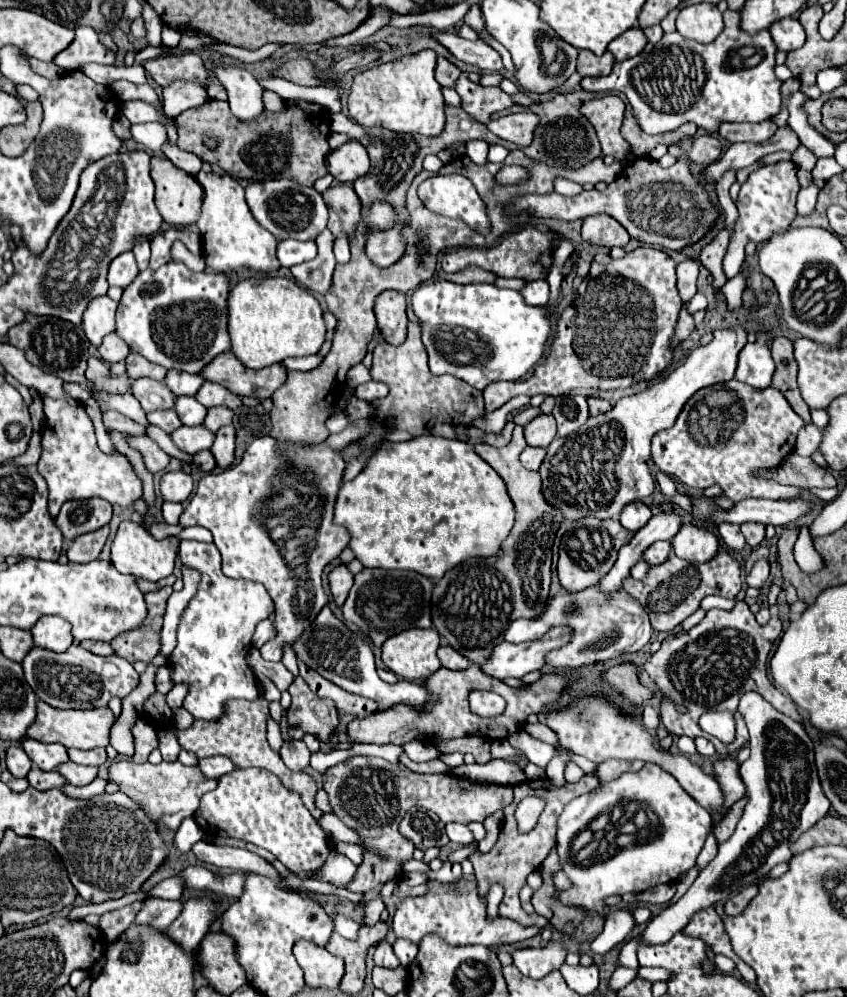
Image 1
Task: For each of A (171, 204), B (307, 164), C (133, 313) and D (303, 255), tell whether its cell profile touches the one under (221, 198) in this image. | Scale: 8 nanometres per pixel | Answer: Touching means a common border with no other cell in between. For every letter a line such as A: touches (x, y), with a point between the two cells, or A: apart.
A: touches (202, 197)
B: touches (225, 171)
C: touches (218, 271)
D: touches (276, 255)

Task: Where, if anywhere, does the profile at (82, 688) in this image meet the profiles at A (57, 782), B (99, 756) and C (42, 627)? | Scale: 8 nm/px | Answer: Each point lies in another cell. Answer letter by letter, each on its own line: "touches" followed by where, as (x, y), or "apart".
A: apart
B: apart
C: touches (53, 650)

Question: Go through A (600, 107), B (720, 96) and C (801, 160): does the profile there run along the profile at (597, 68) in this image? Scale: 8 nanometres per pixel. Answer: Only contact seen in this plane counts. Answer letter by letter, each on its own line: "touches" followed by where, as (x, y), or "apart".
A: apart
B: touches (602, 75)
C: apart

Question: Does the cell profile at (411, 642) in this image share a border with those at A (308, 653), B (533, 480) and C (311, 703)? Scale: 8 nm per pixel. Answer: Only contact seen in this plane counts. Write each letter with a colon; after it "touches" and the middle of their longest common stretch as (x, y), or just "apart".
A: touches (412, 680)
B: touches (436, 630)
C: apart

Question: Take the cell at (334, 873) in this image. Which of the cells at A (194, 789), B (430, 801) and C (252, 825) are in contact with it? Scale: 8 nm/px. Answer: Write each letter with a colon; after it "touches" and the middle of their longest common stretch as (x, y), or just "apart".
A: apart
B: touches (354, 876)
C: touches (316, 869)

